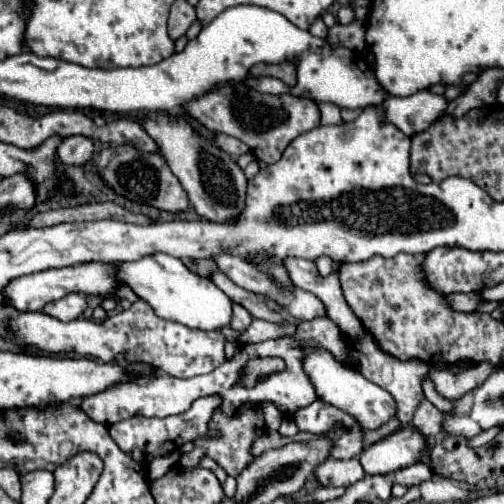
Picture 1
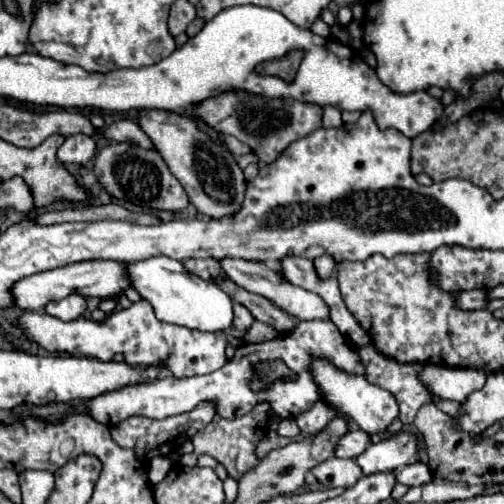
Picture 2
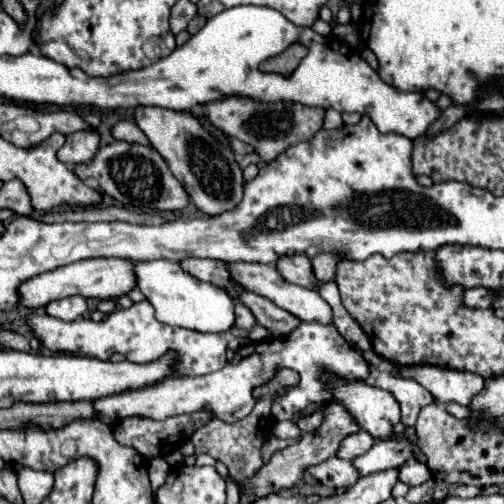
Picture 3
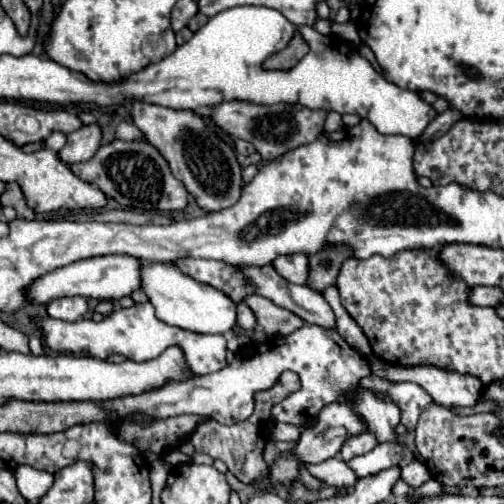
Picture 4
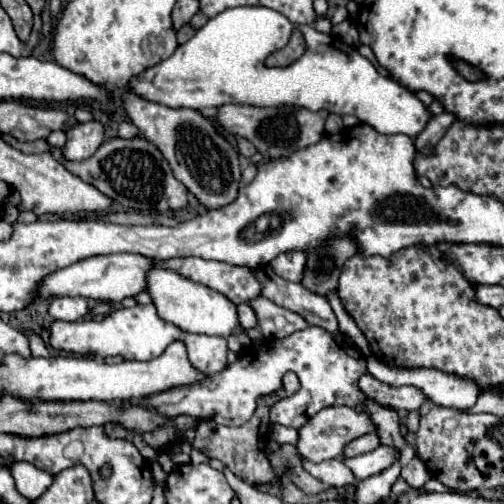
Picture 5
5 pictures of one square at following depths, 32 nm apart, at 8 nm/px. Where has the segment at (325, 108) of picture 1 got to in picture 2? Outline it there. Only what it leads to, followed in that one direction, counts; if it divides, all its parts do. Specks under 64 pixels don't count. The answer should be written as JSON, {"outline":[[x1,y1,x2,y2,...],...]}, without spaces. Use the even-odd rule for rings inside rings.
{"outline":[[324,106,324,126,326,128,340,128,342,126,342,118,340,118,340,110,332,108,332,106]]}

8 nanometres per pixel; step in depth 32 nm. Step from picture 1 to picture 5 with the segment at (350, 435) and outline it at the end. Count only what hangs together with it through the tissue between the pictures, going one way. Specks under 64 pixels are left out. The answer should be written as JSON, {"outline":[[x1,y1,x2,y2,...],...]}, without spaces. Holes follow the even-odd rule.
{"outline":[[364,434,352,440,352,444,348,444,348,448,344,450,344,456,360,456,360,454,376,450,378,446,380,446,380,438,376,434]]}

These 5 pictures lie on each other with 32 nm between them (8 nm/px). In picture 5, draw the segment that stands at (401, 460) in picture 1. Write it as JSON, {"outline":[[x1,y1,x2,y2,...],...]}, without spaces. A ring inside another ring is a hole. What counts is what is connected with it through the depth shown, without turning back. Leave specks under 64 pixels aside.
{"outline":[[380,446,368,454,362,454,362,456,354,456,354,458,342,458,344,464,354,472,356,480,366,480,382,470,386,470,394,458,398,456,398,452,390,446]]}

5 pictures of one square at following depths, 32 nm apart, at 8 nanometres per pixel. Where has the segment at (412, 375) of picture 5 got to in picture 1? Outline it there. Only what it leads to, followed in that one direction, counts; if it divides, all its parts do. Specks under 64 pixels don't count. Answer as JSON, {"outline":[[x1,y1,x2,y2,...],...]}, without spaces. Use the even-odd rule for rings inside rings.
{"outline":[[480,364,480,366,470,366,462,372,450,372,450,370,438,370,430,366,428,378,434,382,434,388,440,396,448,400,460,400,464,394,470,390,482,386,482,382,492,374,492,364]]}

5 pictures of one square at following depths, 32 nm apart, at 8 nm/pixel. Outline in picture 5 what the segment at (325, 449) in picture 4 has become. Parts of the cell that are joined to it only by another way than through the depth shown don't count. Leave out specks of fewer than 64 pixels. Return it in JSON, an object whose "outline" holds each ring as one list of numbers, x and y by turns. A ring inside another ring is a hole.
{"outline":[[340,406,340,408,324,408,320,410,316,416,308,418,308,422,298,430,298,452,312,460,312,462,322,462,328,458,338,458,342,456,346,444,350,444,352,440,376,432,376,424,370,420,368,412,360,412,358,408,348,408,348,406]]}

